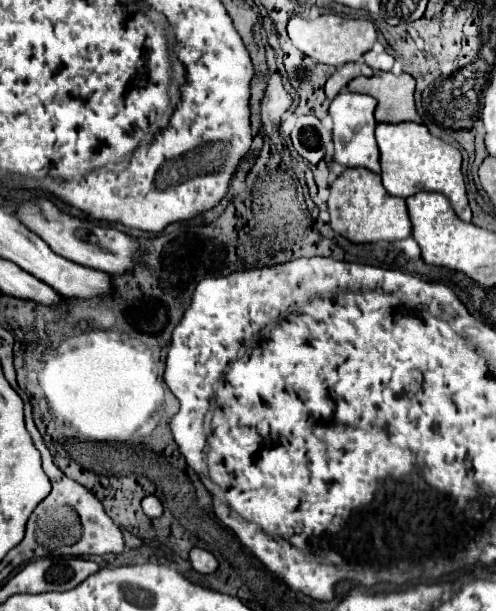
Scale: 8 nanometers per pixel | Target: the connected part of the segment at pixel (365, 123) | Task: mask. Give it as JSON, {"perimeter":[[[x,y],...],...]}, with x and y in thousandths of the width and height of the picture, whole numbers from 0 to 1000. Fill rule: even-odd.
{"perimeter":[[[685,151],[665,170],[665,190],[673,196],[673,262],[690,272],[730,272],[750,282],[766,282],[766,245],[754,226],[754,177],[758,164],[738,154]]]}

